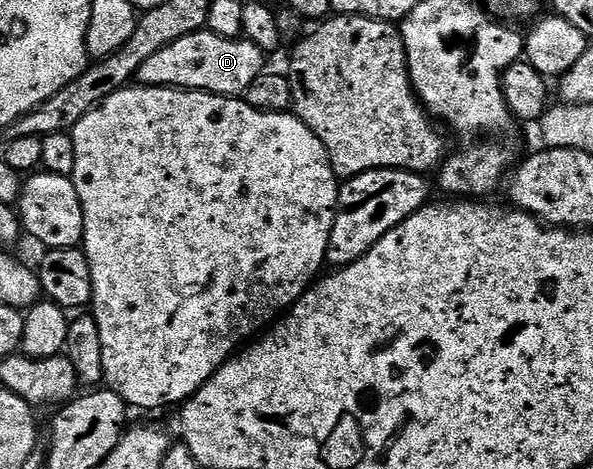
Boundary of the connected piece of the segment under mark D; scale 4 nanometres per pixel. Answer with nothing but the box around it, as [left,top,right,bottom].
[137,28,265,98]

